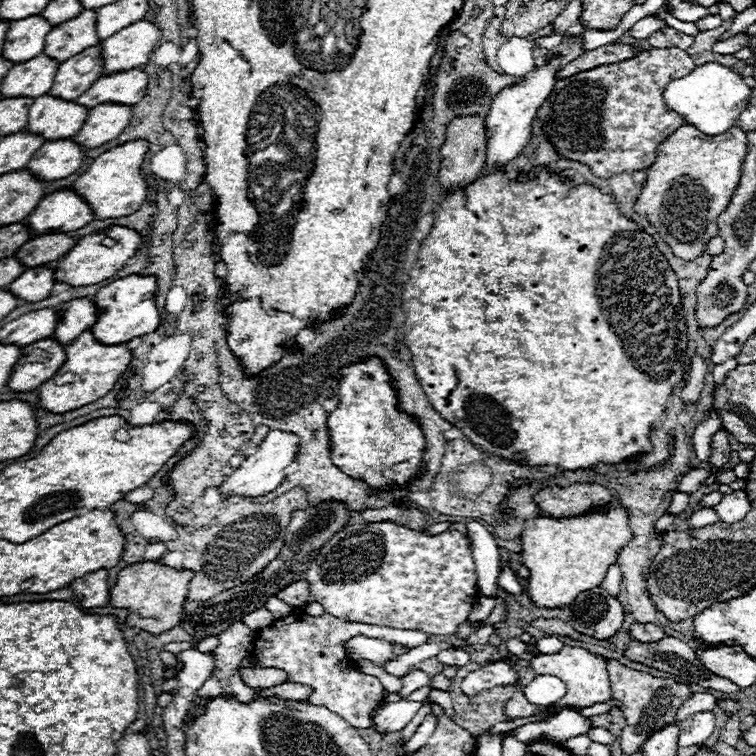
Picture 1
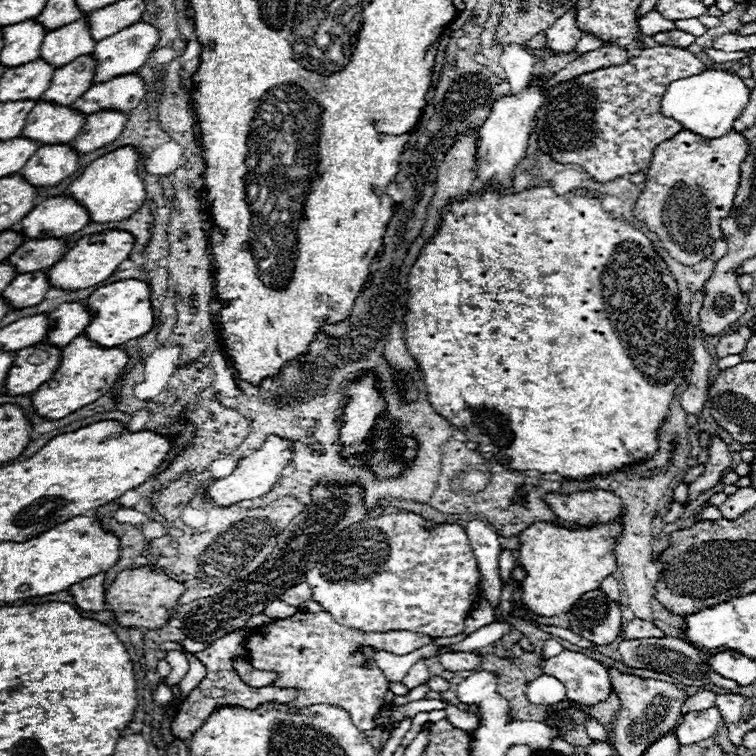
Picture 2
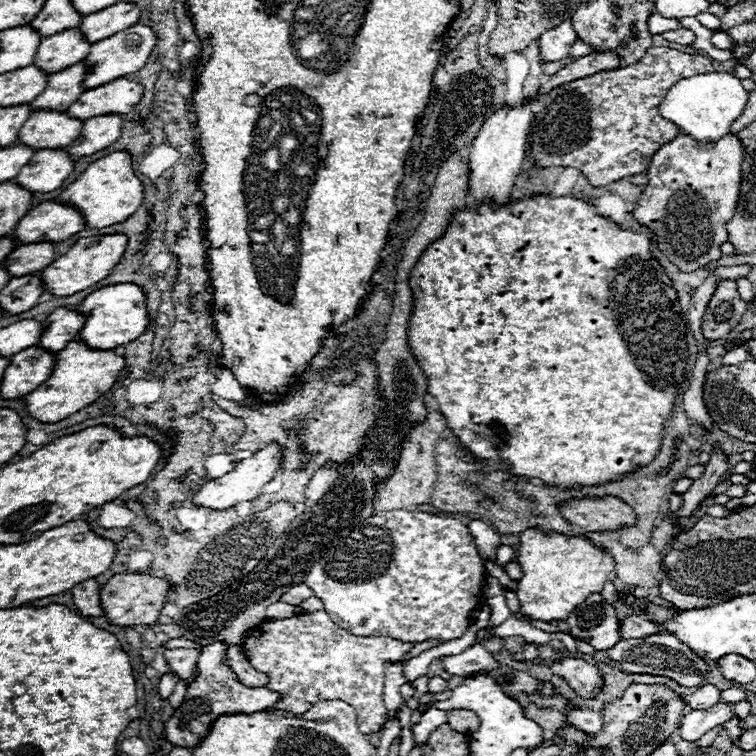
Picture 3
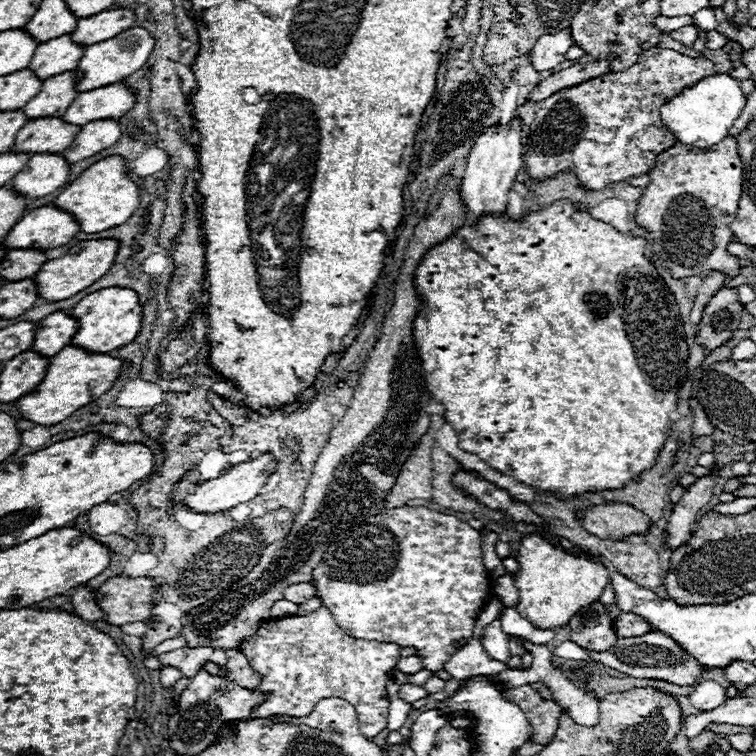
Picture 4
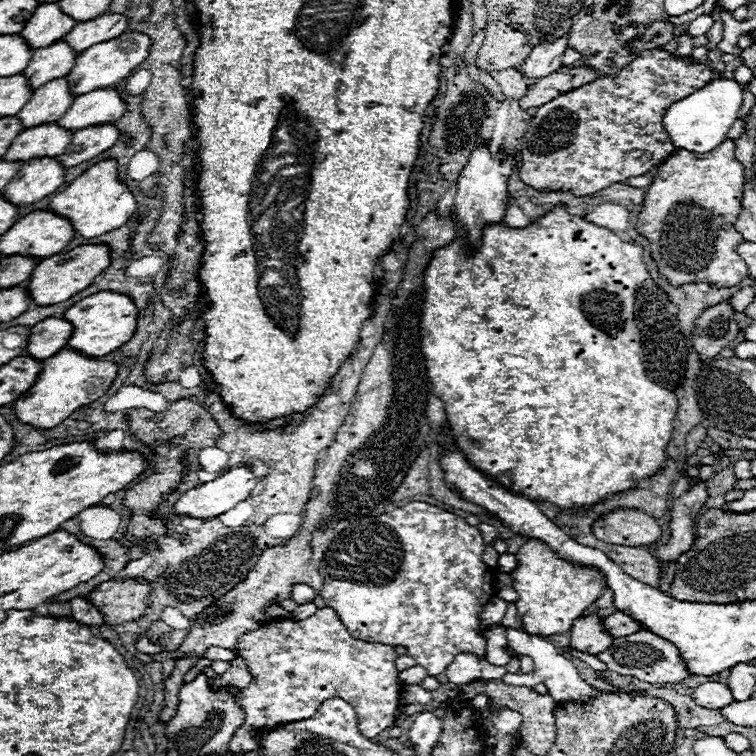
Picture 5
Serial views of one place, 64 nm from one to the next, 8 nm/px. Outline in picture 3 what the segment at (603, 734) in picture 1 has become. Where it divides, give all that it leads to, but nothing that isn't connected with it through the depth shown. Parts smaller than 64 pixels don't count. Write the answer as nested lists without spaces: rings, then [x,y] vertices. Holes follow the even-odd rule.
[[[568,700],[568,722],[582,728],[588,734],[596,734],[602,730],[602,716],[590,708],[578,708]]]

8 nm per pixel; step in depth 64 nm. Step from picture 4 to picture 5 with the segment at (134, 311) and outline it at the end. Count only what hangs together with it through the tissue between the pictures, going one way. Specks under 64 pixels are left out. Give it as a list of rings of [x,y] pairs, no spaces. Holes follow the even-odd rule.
[[[100,292],[100,294],[88,296],[64,312],[64,320],[68,320],[74,328],[66,348],[78,350],[80,354],[86,354],[92,358],[106,356],[132,338],[136,330],[136,314],[138,314],[136,306],[128,296],[122,296],[116,292]]]

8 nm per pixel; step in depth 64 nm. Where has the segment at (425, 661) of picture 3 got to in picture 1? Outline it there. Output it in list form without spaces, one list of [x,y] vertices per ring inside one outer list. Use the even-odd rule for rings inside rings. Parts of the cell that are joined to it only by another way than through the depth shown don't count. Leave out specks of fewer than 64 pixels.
[[[412,670],[410,674],[406,674],[404,678],[402,678],[402,690],[398,692],[402,698],[406,698],[410,692],[414,692],[414,690],[418,690],[418,688],[422,688],[422,686],[428,686],[430,684],[430,678],[426,676],[426,672],[422,672],[422,670]]]

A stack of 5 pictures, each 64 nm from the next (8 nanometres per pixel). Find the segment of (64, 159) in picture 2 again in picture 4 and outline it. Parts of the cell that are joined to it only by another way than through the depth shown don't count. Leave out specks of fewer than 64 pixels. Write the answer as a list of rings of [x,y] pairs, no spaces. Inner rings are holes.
[[[34,154],[26,162],[26,168],[14,176],[10,186],[24,198],[42,198],[64,186],[66,178],[68,164],[60,154]]]

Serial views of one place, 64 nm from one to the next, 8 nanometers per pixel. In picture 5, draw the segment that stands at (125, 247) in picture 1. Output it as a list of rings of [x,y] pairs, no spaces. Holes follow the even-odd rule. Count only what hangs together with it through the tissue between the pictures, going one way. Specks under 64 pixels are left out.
[[[100,244],[100,246],[78,246],[66,254],[58,254],[58,256],[42,260],[34,268],[32,276],[28,278],[28,284],[26,284],[28,294],[36,306],[50,306],[50,304],[64,302],[64,300],[72,298],[74,294],[78,294],[80,290],[88,288],[92,284],[92,280],[98,274],[102,274],[108,266],[110,266],[110,256],[108,256],[108,248],[104,244]]]

